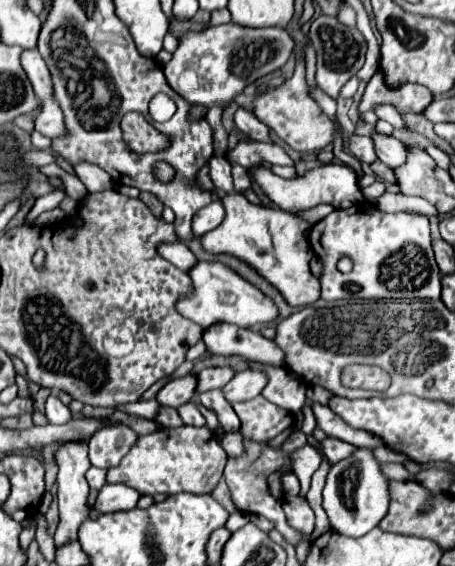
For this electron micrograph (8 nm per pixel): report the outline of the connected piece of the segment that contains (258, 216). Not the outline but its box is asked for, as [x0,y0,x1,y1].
[200,156,320,306]

